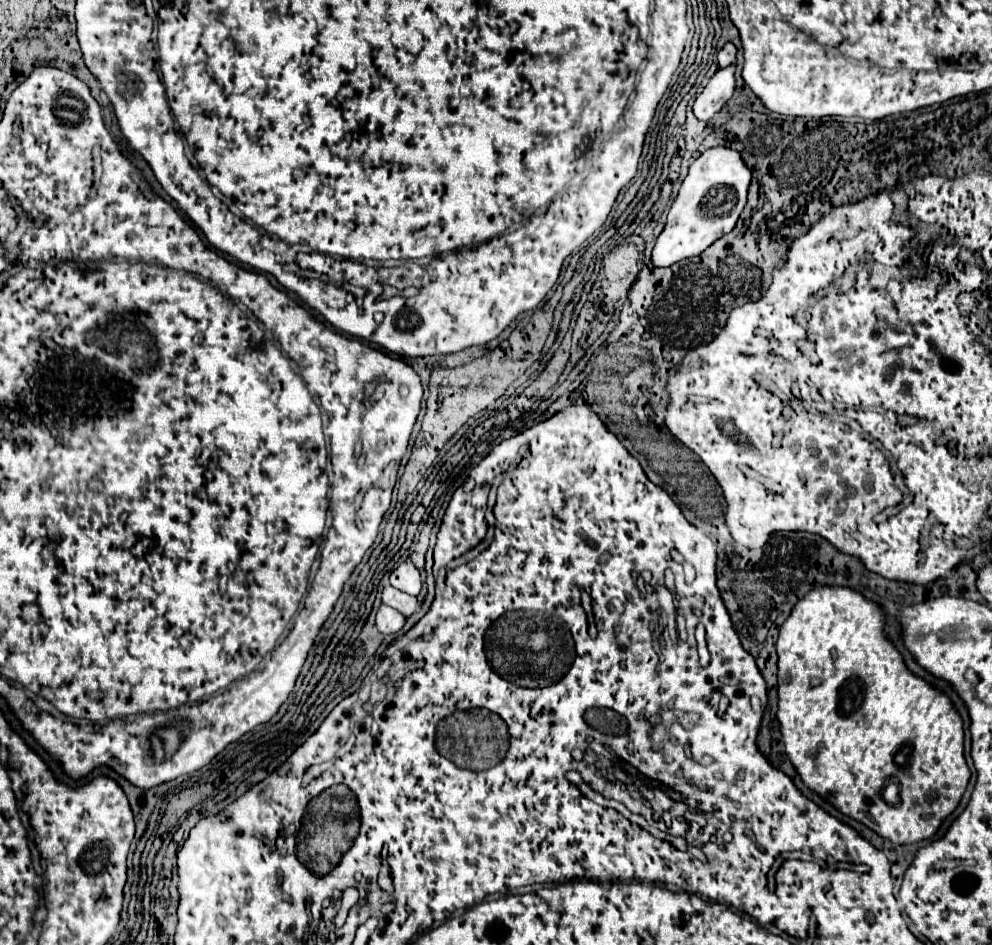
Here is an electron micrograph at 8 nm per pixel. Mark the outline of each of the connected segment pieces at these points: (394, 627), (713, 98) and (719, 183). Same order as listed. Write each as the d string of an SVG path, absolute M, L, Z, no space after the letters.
M381 605L379 611L377 611L377 629L383 633L383 635L391 635L391 633L399 633L405 625L405 617L395 611L393 607L387 607L387 605Z
M729 65L725 69L719 69L711 81L705 85L705 89L697 95L693 103L693 113L699 121L709 121L721 107L731 99L735 91L735 65Z
M713 147L705 151L689 167L687 177L681 183L679 195L675 197L667 213L665 229L659 233L655 247L651 251L653 267L671 267L673 263L679 263L683 259L697 257L717 239L727 235L735 227L747 203L749 183L751 171L745 167L737 151L729 147Z

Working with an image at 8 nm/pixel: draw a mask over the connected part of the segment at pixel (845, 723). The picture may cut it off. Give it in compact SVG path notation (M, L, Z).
M817 587L809 595L805 595L791 611L787 621L779 629L779 639L777 639L777 695L779 695L779 705L777 705L777 721L779 721L779 731L783 735L783 745L785 745L785 755L793 763L795 771L801 775L801 781L817 795L825 797L837 811L843 815L863 823L883 839L889 839L895 845L909 845L917 843L923 839L931 839L943 819L955 811L959 805L967 783L969 783L969 767L963 757L963 721L959 713L955 711L953 703L947 699L945 693L937 691L923 679L915 677L903 663L903 657L899 651L885 639L883 635L883 617L877 605L867 601L861 593L845 587Z

